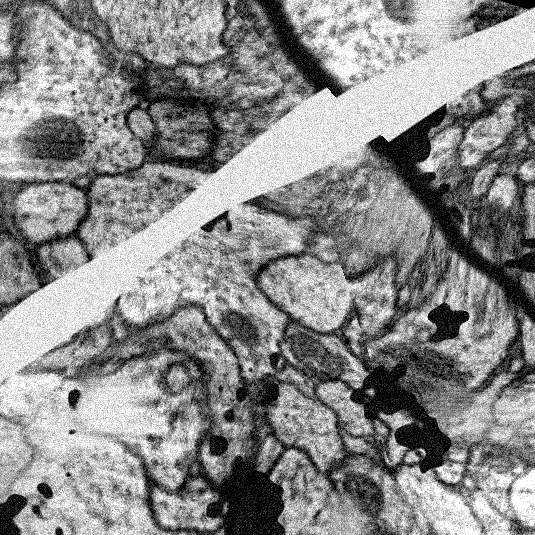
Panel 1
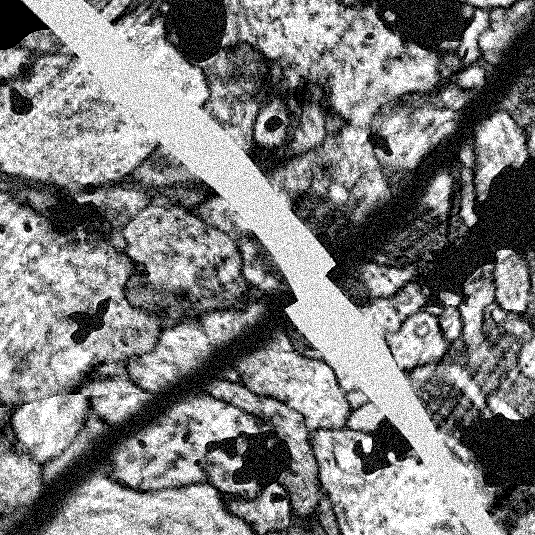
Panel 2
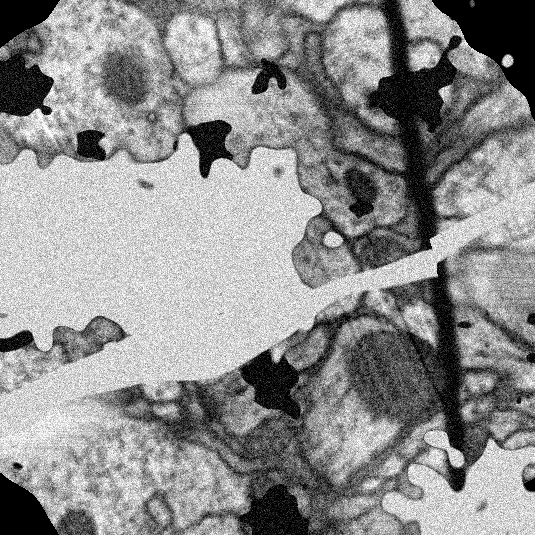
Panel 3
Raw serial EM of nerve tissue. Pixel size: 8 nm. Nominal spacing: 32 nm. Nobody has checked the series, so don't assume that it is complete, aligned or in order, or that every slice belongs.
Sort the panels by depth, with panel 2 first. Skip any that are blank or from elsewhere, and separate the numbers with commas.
2, 3, 1

